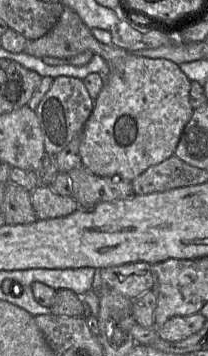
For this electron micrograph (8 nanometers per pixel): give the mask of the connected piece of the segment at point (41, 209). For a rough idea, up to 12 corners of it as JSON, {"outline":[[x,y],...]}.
{"outline":[[48,185],[31,191],[40,220],[64,217],[79,208],[72,196]]}

